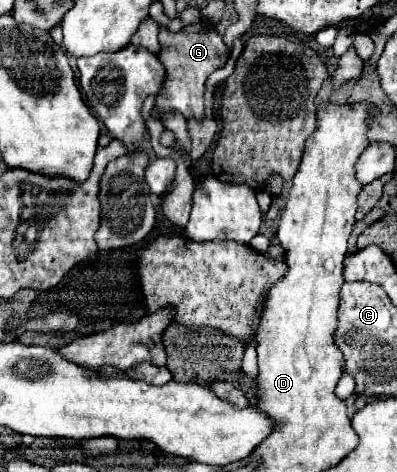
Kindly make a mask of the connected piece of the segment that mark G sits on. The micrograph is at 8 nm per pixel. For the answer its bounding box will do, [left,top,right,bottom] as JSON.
[151,22,231,122]

